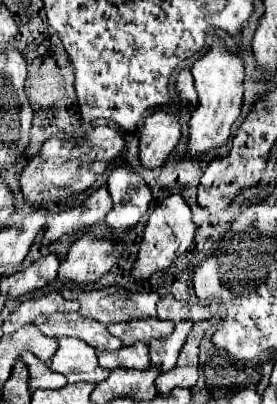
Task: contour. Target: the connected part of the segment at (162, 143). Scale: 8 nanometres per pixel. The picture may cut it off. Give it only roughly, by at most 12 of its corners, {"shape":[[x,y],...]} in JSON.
{"shape":[[179,115],[145,119],[139,161],[159,167],[181,139]]}

